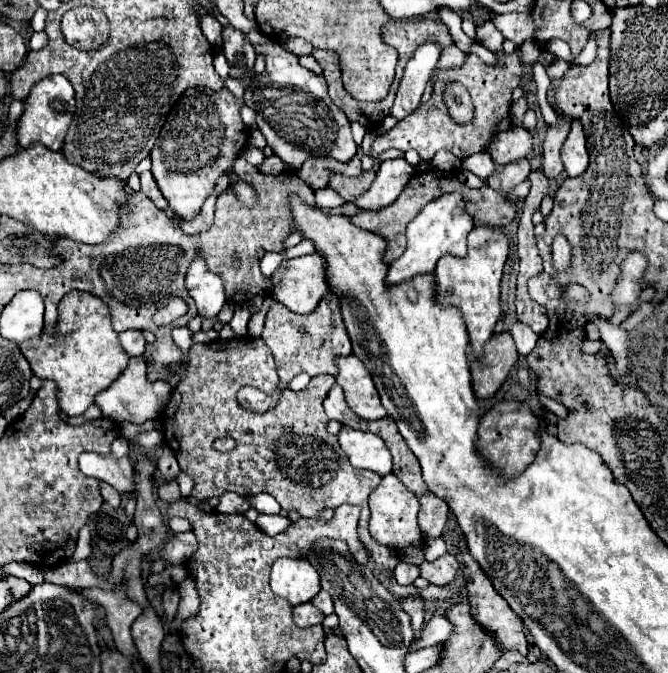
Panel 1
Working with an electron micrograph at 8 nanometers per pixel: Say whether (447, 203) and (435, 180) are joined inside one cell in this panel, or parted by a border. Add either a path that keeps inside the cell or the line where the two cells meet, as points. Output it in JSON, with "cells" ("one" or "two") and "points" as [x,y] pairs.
{"cells":"two","points":[[405,238],[408,224],[421,213],[427,203],[440,197],[440,194],[461,192],[466,196]]}

